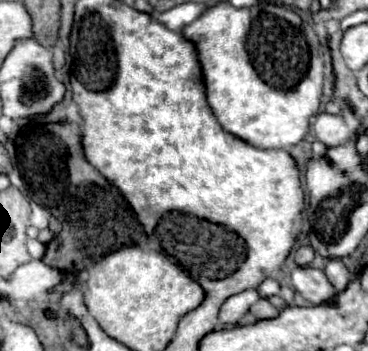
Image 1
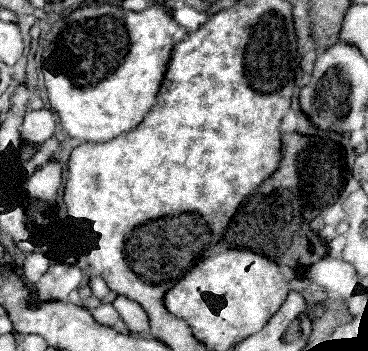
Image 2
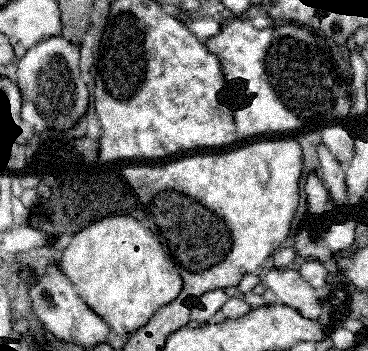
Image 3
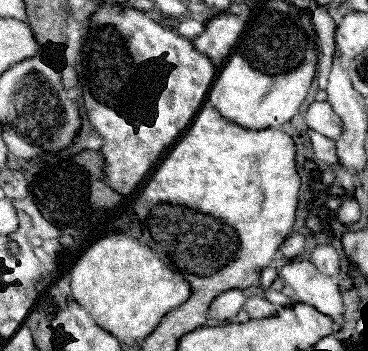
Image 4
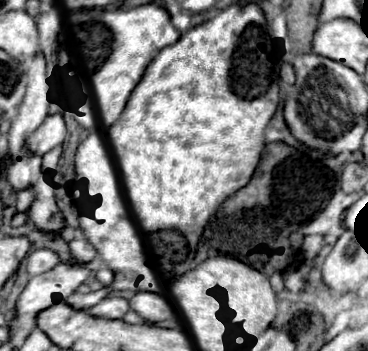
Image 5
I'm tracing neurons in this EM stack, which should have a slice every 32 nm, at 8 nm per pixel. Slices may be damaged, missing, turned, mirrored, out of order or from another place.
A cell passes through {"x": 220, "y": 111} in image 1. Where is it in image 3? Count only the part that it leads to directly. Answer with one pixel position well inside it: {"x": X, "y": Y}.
{"x": 289, "y": 99}

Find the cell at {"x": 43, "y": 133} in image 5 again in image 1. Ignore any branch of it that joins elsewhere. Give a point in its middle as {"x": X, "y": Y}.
{"x": 333, "y": 131}

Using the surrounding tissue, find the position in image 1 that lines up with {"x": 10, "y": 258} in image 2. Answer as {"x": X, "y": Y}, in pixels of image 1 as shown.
{"x": 363, "y": 263}

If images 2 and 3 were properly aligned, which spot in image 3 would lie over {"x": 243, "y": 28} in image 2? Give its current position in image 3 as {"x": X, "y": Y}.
{"x": 149, "y": 30}

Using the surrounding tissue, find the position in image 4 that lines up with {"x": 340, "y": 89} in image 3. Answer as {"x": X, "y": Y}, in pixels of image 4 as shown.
{"x": 307, "y": 46}

